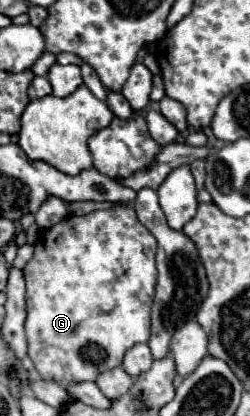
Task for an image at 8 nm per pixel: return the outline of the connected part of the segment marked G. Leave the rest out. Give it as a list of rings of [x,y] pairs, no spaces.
[[[128,205],[98,209],[98,211],[80,215],[80,217],[70,215],[40,235],[40,239],[36,243],[34,257],[24,267],[24,277],[26,277],[26,323],[24,323],[24,329],[26,329],[26,337],[28,337],[28,355],[34,361],[36,371],[42,379],[54,379],[62,385],[78,383],[78,381],[96,381],[96,377],[100,373],[122,365],[122,357],[130,347],[134,347],[136,343],[148,341],[148,337],[150,337],[150,307],[152,307],[154,287],[156,287],[156,277],[158,277],[154,255],[156,255],[154,235],[138,221],[134,209]]]

